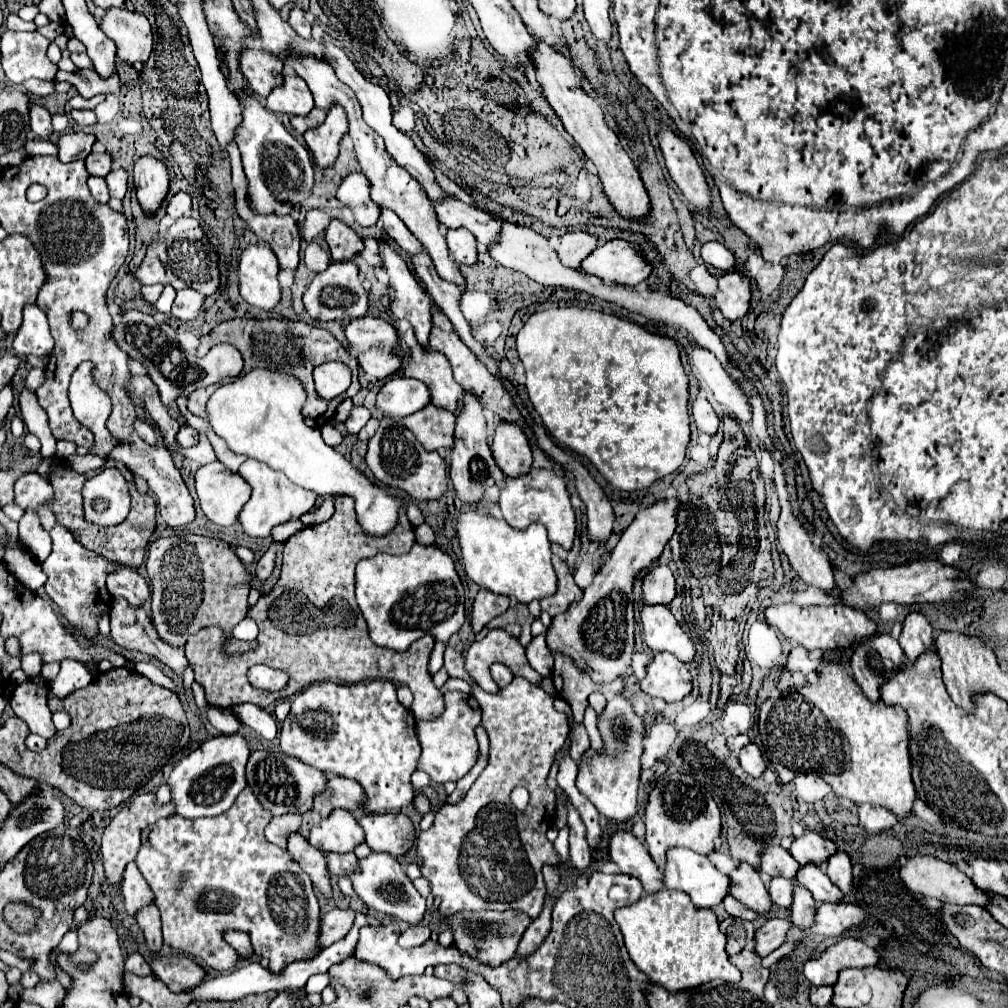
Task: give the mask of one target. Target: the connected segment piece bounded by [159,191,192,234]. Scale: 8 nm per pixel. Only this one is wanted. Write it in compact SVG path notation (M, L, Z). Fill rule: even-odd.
M186 192L173 196L166 209L166 216L159 223L159 234L165 234L181 216L192 216L192 199Z

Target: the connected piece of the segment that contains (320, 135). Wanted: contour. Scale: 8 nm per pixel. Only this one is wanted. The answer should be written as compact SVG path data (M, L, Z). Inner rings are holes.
M335 104L333 108L327 110L327 118L321 126L311 128L303 134L317 166L327 168L335 162L339 154L339 142L345 132L347 132L345 110L339 104Z

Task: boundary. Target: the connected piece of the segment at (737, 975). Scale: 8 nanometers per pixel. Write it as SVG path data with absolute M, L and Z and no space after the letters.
M661 890L655 894L643 894L635 904L619 908L615 920L635 966L647 974L651 982L667 990L677 992L683 988L695 988L711 980L741 980L741 972L729 962L725 952L725 934L719 930L715 912L693 906L685 892Z

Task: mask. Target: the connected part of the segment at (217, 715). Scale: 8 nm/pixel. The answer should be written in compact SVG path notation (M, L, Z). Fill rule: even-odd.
M213 706L209 708L209 722L213 724L213 728L217 728L219 732L225 734L237 732L241 724L233 713L229 715L221 714L221 710L213 708Z

